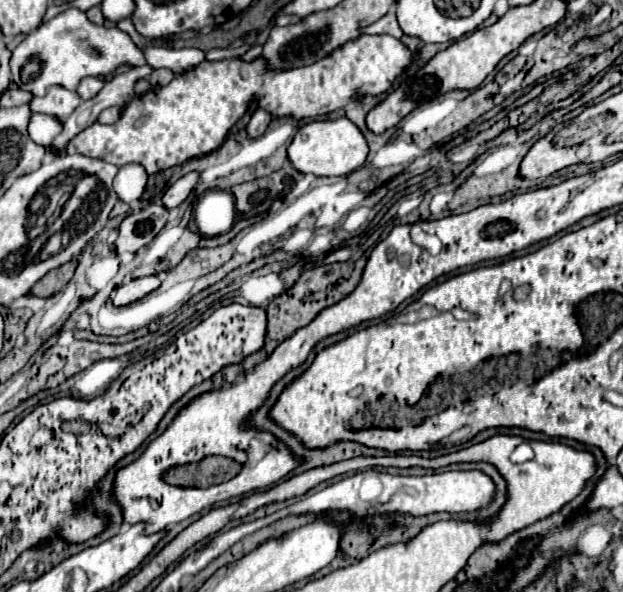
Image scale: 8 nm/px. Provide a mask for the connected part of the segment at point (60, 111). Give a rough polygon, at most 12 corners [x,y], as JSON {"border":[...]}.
{"border":[[52,86],[30,102],[32,112],[66,120],[80,104],[74,90]]}

